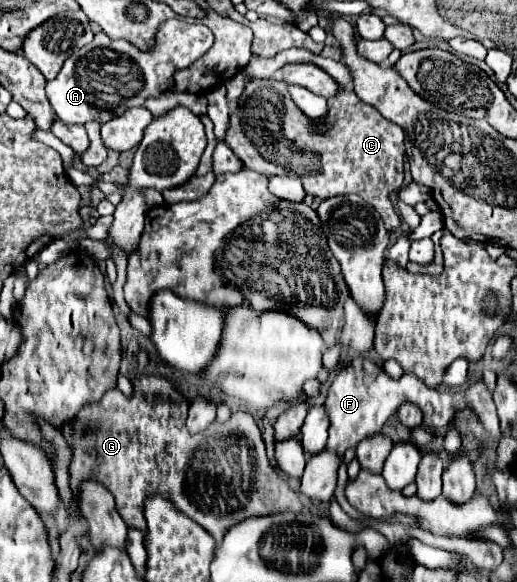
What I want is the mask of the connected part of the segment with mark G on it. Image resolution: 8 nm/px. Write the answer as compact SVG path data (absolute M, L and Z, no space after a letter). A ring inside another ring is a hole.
M152 375L134 377L134 395L132 395L130 399L126 399L118 389L114 389L112 393L108 393L106 399L102 399L102 401L98 401L98 403L88 403L88 405L84 405L82 411L76 415L76 419L66 421L66 423L60 427L62 435L66 437L66 441L68 441L70 447L72 447L72 453L74 453L72 465L70 465L70 487L72 487L72 491L76 493L74 487L76 487L82 479L94 477L96 481L100 481L102 485L106 485L106 489L110 489L116 499L120 499L120 513L122 513L124 517L128 517L126 523L128 523L130 527L134 527L134 529L144 531L144 533L146 533L146 521L144 521L144 515L142 515L142 507L144 507L142 501L144 501L148 495L162 493L164 497L172 499L172 503L174 503L180 511L184 511L188 517L200 519L200 525L202 525L218 543L220 543L220 539L224 537L226 529L230 529L232 525L236 525L238 521L244 521L244 519L248 519L248 517L270 515L270 513L278 513L278 511L298 511L298 513L302 511L302 501L298 501L296 495L286 493L286 489L280 493L280 487L272 487L274 469L272 469L272 465L270 465L270 461L268 461L268 457L266 457L266 447L264 447L262 433L260 433L260 429L258 429L258 425L256 425L256 421L254 421L254 417L252 417L250 413L244 413L244 411L232 413L232 417L230 417L226 423L216 423L216 421L214 421L204 433L198 433L198 435L190 435L190 433L188 433L188 429L186 429L186 413L188 413L188 399L186 399L168 379L164 379L164 377L152 377ZM146 397L154 397L154 401L150 401L150 405L146 405Z

